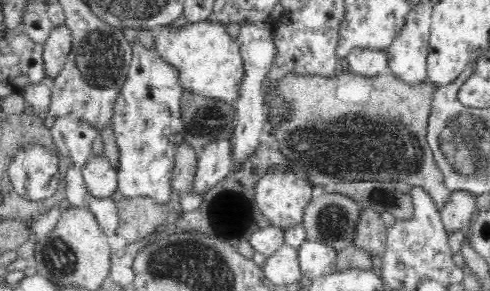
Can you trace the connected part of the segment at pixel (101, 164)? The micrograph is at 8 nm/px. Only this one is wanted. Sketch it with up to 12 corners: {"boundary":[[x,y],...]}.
{"boundary":[[90,153],[82,170],[92,196],[116,191],[117,171],[103,153]]}

